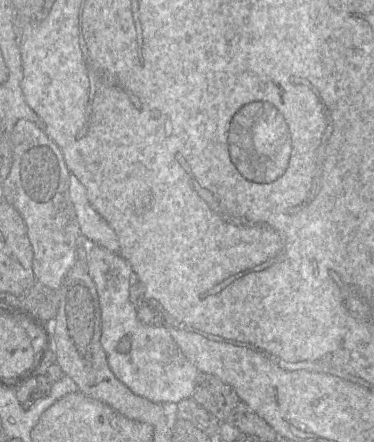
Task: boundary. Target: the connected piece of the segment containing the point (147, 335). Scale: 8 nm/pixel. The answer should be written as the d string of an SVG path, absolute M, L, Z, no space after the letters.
M90 244L87 267L99 297L101 309L101 344L108 365L133 393L151 402L176 405L192 396L198 369L184 356L170 333L162 325L144 325L137 317L137 308L129 299L134 272L117 252Z

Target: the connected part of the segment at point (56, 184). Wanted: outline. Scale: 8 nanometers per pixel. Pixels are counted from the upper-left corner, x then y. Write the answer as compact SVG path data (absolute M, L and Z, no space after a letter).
M19 120L9 136L12 145L12 166L10 173L1 184L3 199L17 209L26 226L33 248L33 272L37 282L58 289L63 278L76 263L78 238L81 236L73 203L69 196L69 170L60 148L35 123Z

